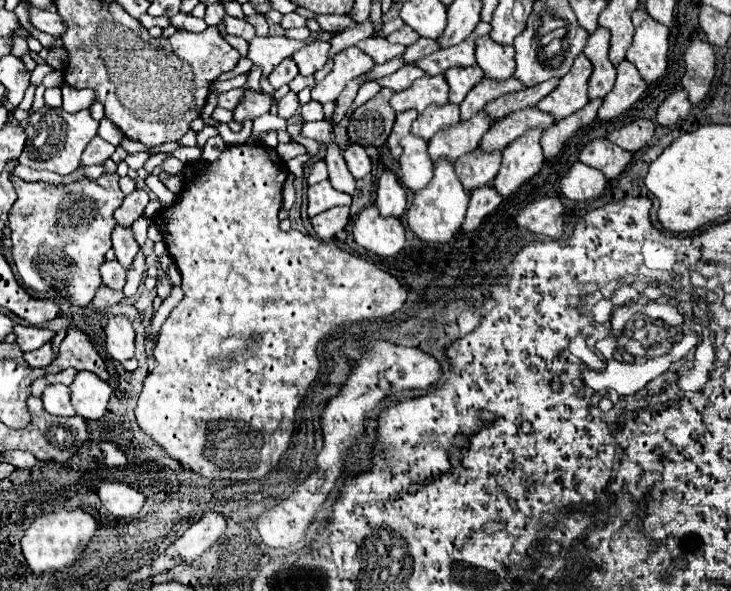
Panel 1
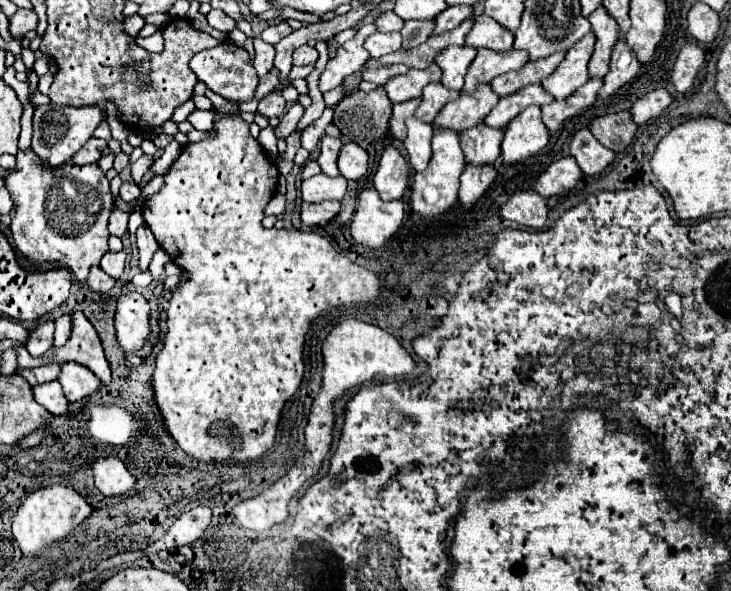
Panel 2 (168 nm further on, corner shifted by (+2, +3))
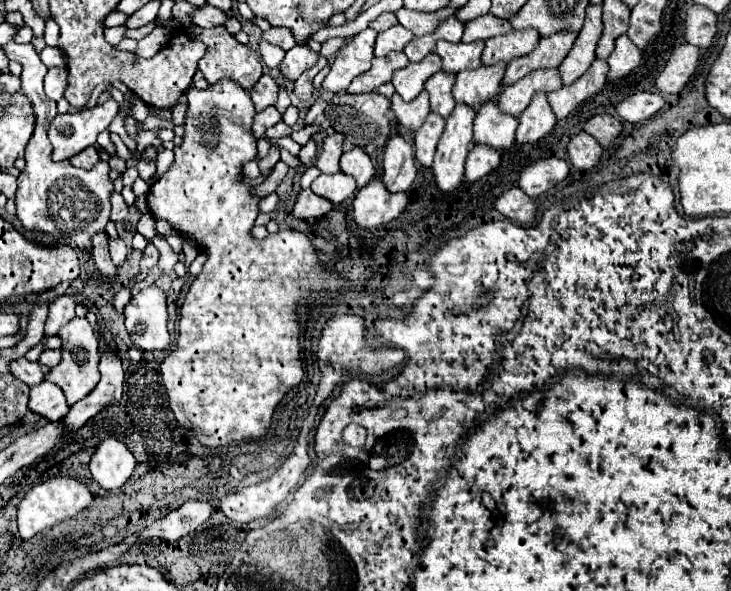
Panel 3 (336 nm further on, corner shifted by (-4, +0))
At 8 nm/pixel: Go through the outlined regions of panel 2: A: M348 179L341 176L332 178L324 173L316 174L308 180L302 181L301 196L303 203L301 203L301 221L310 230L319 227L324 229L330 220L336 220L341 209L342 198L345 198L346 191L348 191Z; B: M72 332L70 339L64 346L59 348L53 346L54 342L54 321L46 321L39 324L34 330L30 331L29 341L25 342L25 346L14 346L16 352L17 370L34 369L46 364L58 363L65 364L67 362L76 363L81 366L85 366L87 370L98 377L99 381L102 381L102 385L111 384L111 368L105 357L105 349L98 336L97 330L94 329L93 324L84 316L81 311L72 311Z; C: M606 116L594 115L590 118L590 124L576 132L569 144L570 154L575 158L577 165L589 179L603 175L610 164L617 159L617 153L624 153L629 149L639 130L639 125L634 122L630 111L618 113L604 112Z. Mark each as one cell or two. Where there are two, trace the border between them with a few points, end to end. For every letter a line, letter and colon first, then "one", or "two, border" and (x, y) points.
A: two, border (340, 201), (321, 201), (303, 202)
B: two, border (25, 346), (25, 349), (34, 356), (41, 356), (53, 347)
C: two, border (587, 126), (604, 145), (616, 153)

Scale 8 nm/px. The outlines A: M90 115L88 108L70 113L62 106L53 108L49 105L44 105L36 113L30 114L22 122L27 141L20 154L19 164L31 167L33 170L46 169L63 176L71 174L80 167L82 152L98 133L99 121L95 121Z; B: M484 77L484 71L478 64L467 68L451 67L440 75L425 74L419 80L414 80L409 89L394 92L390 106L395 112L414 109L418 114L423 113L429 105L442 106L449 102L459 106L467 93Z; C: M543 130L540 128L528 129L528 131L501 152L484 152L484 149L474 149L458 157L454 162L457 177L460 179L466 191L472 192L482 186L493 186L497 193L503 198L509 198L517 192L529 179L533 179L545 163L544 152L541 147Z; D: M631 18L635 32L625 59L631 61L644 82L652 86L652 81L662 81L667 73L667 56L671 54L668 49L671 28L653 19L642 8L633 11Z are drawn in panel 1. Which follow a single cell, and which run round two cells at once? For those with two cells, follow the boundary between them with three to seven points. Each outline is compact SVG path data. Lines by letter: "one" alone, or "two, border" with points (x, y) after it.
A: one
B: two, border (443, 73), (448, 85), (449, 101)
C: two, border (501, 152), (499, 168), (491, 182), (492, 185)
D: one

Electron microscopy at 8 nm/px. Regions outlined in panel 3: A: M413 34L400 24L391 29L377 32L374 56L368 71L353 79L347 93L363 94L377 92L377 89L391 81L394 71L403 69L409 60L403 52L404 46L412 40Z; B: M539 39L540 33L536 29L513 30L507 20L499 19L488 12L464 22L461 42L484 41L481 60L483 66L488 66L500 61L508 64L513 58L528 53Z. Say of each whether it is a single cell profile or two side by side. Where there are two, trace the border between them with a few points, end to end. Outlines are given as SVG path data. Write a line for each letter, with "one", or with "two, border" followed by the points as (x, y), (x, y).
A: two, border (402, 51), (391, 50), (384, 56), (375, 57)
B: two, border (512, 31), (491, 36), (484, 41)

